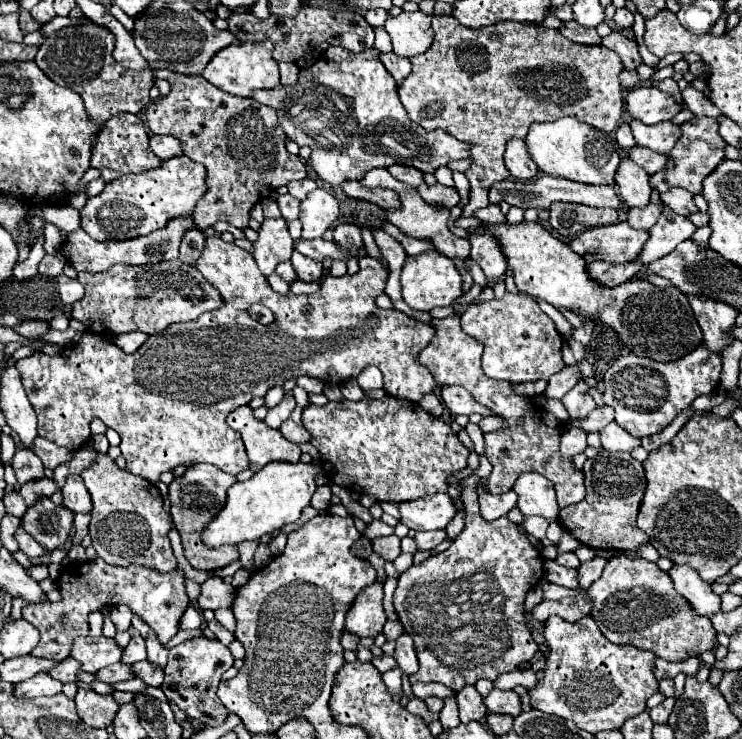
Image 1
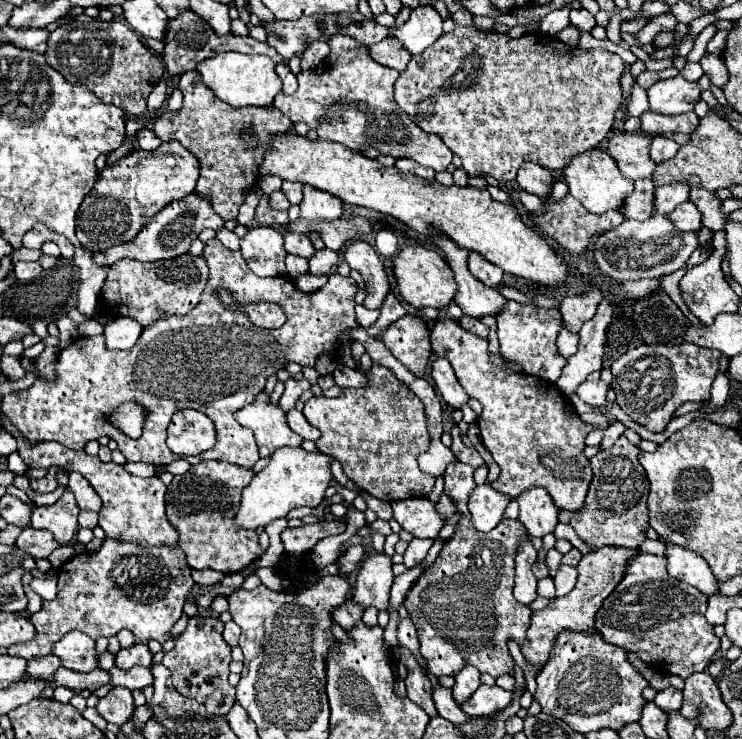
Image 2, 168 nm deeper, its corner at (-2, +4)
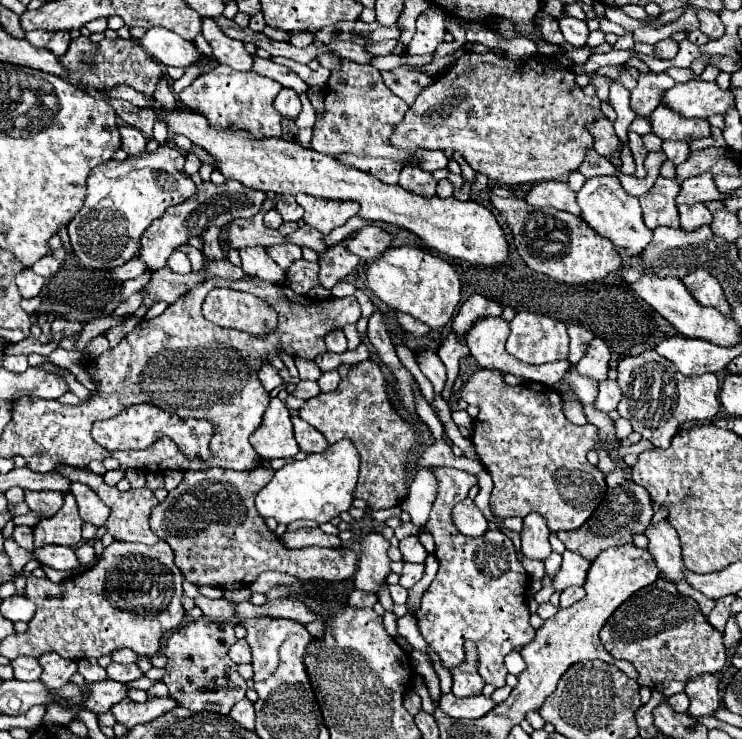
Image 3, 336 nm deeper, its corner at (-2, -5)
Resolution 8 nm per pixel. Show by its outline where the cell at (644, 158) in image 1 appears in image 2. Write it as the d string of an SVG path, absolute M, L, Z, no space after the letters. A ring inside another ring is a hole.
M655 136L651 140L651 152L649 154L657 164L661 164L665 160L671 160L677 154L677 150L679 150L679 144L675 140L665 138L665 136Z

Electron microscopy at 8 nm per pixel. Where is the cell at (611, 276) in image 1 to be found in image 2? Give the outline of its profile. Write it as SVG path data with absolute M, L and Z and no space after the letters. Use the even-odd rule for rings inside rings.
M591 290L591 292L583 292L579 296L563 298L559 312L561 312L567 328L573 330L573 332L579 332L583 322L593 318L599 302L601 302L601 292Z

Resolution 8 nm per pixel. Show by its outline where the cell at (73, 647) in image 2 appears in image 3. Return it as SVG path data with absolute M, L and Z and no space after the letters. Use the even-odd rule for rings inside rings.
M43 653L37 661L39 661L41 669L43 669L39 681L47 689L63 687L63 683L69 683L71 675L77 673L77 661L63 659L63 657L55 655L55 653Z

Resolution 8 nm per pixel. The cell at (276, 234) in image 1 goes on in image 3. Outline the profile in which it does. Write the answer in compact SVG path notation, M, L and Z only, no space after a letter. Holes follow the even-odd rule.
M245 247L239 251L241 267L247 275L259 277L269 283L285 283L285 271L275 267L275 261L267 255L265 247Z

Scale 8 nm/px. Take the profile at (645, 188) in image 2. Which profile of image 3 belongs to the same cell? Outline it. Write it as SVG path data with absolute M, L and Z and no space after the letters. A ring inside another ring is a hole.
M657 177L655 187L639 197L643 207L643 221L649 229L659 225L667 225L679 229L679 213L675 205L675 197L679 195L681 185L677 181Z

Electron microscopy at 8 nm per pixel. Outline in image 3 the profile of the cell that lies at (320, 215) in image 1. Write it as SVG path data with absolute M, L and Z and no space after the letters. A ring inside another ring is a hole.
M297 195L299 205L305 209L305 223L321 231L323 235L331 233L335 227L345 225L353 215L357 215L359 205L355 201L335 201L313 195Z

